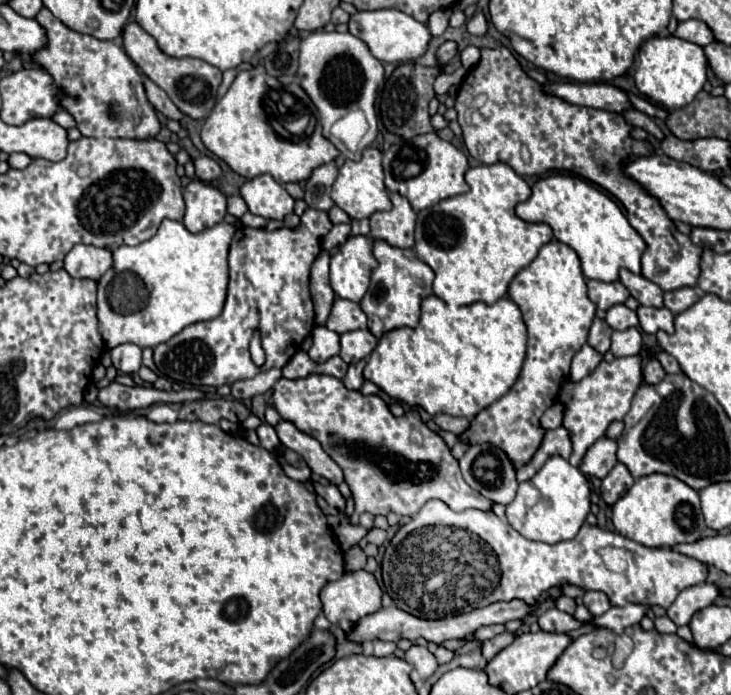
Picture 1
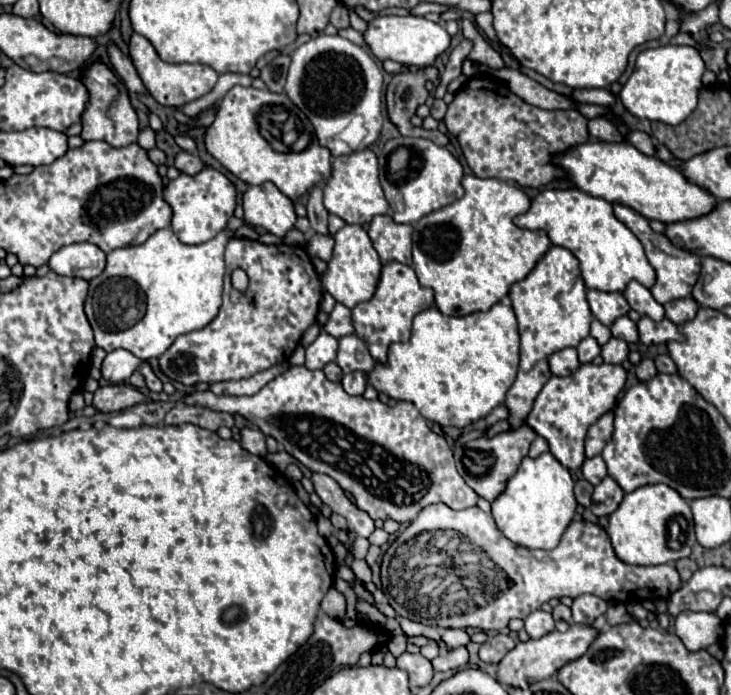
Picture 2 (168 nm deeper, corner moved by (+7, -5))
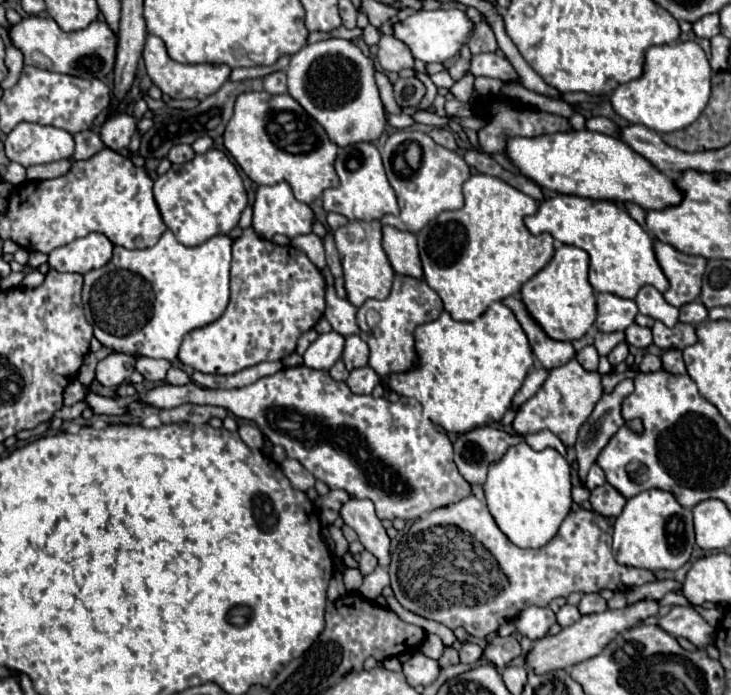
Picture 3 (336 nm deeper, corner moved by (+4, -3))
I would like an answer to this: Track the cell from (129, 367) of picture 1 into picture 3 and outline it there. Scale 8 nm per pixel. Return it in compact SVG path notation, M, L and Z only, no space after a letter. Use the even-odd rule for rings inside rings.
M113 353L99 361L95 369L95 379L105 387L119 387L135 371L135 359L125 353Z

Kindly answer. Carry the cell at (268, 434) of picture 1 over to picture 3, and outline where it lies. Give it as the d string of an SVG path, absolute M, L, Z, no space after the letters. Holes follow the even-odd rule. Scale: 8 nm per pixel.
M239 425L239 437L251 449L261 449L263 447L263 433L255 425Z

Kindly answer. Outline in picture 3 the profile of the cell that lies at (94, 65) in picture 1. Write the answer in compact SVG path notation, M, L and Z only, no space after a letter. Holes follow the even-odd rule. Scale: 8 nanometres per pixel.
M119 113L111 119L107 119L103 125L101 125L101 139L103 143L113 149L113 151L121 151L129 145L131 141L131 135L135 133L135 127L137 127L137 121L133 115L127 115L127 113Z

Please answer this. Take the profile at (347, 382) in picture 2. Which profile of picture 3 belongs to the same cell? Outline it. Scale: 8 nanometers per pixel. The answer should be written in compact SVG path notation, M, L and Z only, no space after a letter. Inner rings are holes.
M371 367L353 369L349 379L347 379L347 385L349 385L349 389L353 393L371 393L377 383L381 383L381 379L379 379L379 375Z

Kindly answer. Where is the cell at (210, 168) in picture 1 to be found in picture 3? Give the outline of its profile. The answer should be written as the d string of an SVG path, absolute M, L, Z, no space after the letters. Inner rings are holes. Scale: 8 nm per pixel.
M173 145L171 151L169 151L169 155L167 155L167 159L171 163L187 163L193 157L195 157L195 153L193 153L191 145Z

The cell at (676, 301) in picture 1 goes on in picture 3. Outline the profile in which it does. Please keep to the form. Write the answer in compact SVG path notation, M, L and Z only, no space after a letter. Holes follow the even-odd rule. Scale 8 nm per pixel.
M693 301L689 305L681 307L681 315L679 315L681 323L691 323L691 325L699 325L703 321L707 321L707 309L701 301Z

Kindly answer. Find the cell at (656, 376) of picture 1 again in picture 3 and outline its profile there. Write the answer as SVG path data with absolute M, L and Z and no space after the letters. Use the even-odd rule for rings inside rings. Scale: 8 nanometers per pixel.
M645 355L643 361L639 363L639 371L643 373L651 373L651 371L659 371L661 369L661 359L657 355Z

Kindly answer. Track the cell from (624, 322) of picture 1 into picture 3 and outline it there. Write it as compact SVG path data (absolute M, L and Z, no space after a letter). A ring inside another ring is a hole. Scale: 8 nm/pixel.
M631 325L627 331L627 343L635 345L635 347L649 347L653 343L653 335L651 335L651 329L645 329L645 327L639 327L639 325Z

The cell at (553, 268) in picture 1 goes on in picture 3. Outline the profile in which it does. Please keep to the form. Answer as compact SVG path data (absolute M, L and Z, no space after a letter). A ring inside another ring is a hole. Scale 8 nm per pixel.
M561 245L555 257L535 277L531 277L523 289L521 299L527 305L531 317L543 327L551 339L575 341L581 339L587 329L595 323L595 291L587 279L589 255L573 245Z

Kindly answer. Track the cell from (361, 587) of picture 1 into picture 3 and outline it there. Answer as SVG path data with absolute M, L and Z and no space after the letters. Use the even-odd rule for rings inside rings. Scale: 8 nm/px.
M377 567L373 573L369 573L369 575L365 577L365 581L363 581L363 585L361 585L359 593L361 593L365 599L375 601L387 585L389 585L389 575L387 575L387 569Z

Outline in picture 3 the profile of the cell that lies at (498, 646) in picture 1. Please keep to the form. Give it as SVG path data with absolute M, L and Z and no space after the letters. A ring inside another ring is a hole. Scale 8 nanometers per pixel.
M495 635L485 647L485 659L493 663L497 669L507 667L515 657L521 655L521 645L515 637L499 637Z

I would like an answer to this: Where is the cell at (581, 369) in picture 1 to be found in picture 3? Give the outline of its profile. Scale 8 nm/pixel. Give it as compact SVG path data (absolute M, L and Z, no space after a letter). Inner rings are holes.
M507 297L501 303L507 305L515 313L517 321L521 323L521 327L525 329L525 333L529 337L535 357L539 359L539 363L545 369L555 369L559 365L565 365L569 359L573 359L573 355L575 355L573 345L567 341L555 341L555 339L547 337L547 333L533 321L533 317L529 315L529 311L521 299Z

